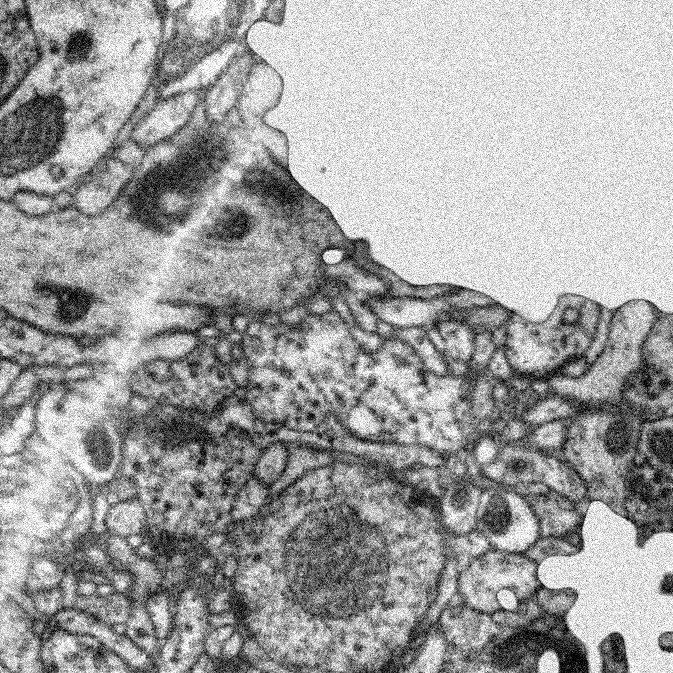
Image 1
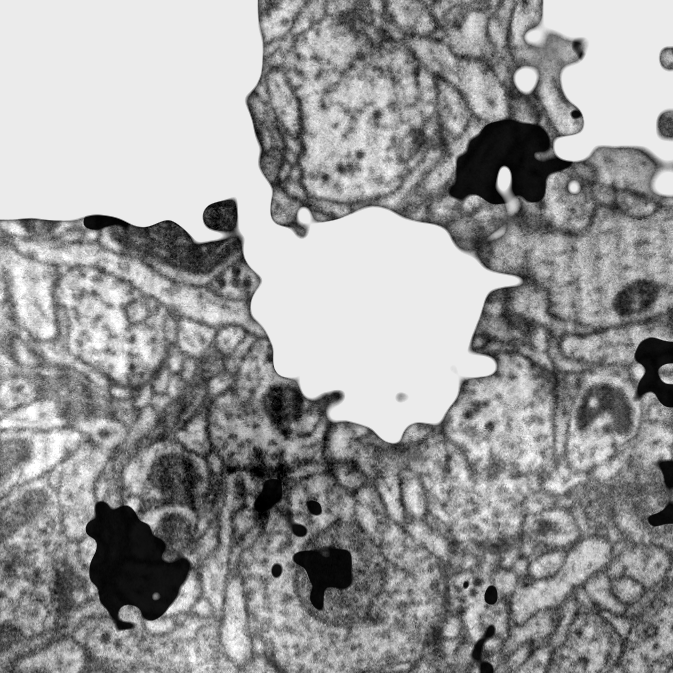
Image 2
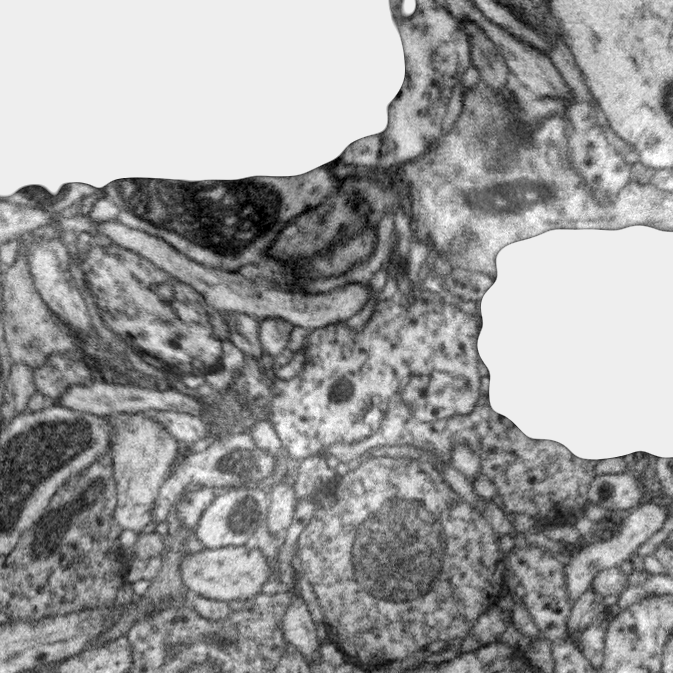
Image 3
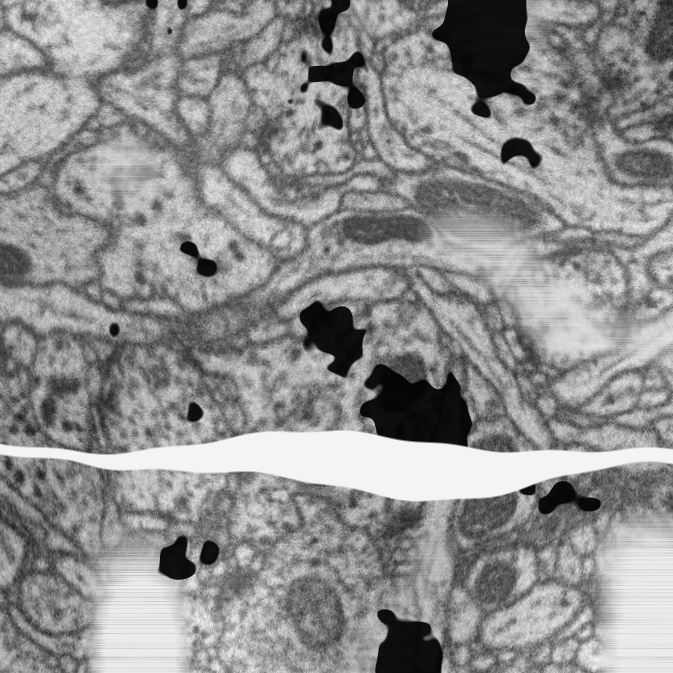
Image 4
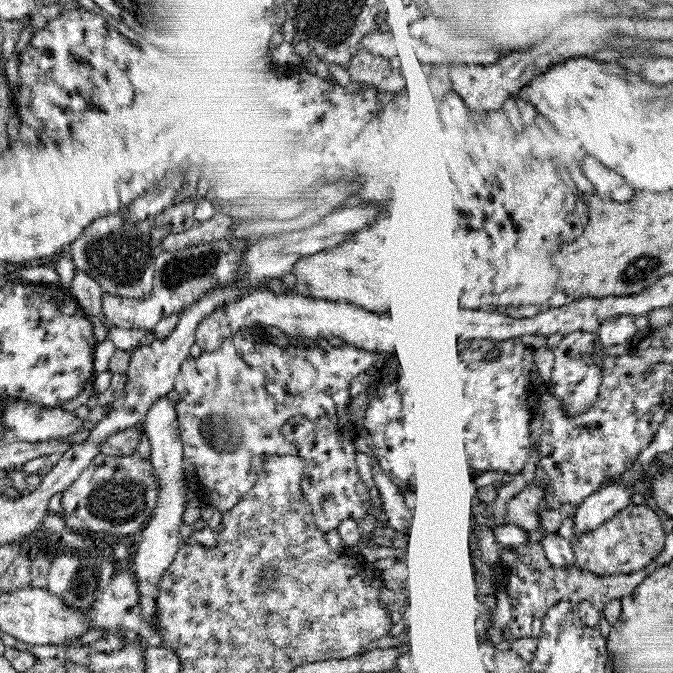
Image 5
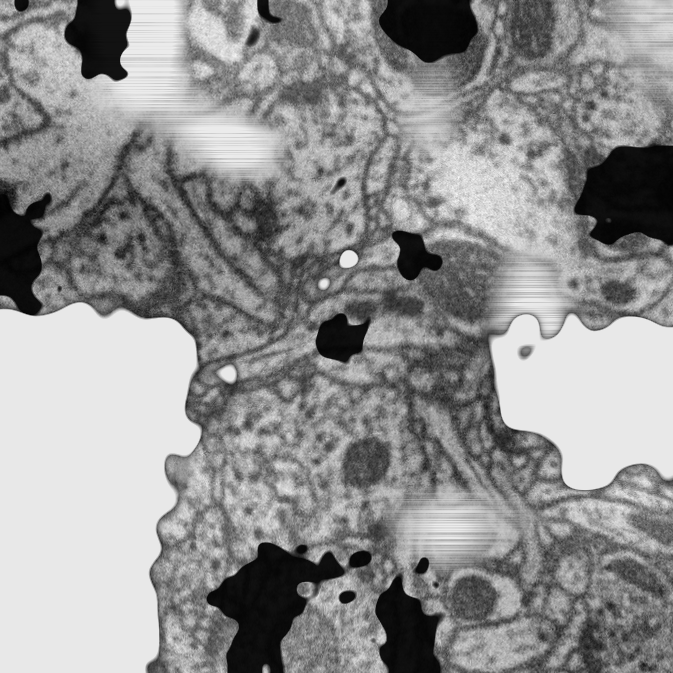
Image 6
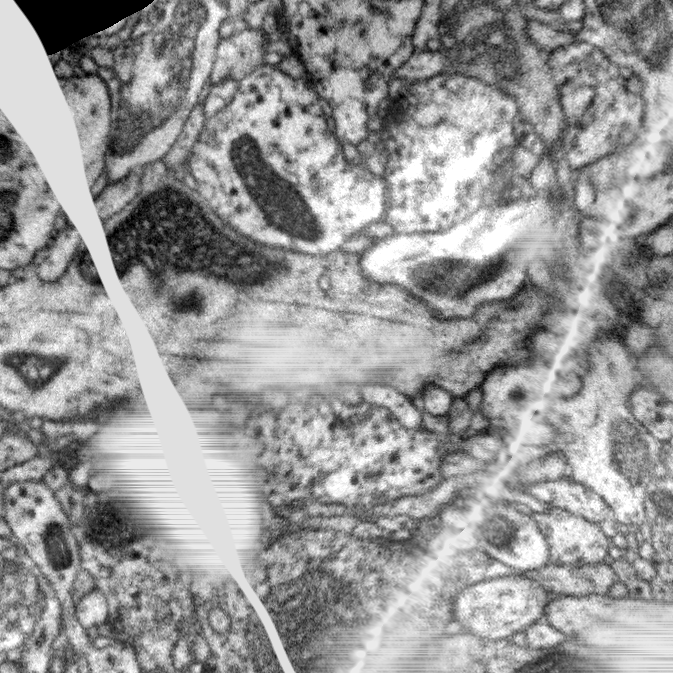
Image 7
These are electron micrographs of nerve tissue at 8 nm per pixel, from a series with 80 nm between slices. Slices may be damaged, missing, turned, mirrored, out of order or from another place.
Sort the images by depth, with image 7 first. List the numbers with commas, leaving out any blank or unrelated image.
7, 1, 3, 2, 6, 4, 5

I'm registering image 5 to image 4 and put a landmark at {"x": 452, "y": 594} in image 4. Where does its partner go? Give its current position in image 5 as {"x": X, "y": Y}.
{"x": 133, "y": 569}

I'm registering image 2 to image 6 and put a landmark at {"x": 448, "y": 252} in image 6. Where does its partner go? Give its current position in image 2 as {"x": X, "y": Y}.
{"x": 218, "y": 215}

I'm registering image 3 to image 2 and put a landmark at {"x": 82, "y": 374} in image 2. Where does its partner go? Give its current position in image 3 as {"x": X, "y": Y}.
{"x": 123, "y": 354}

